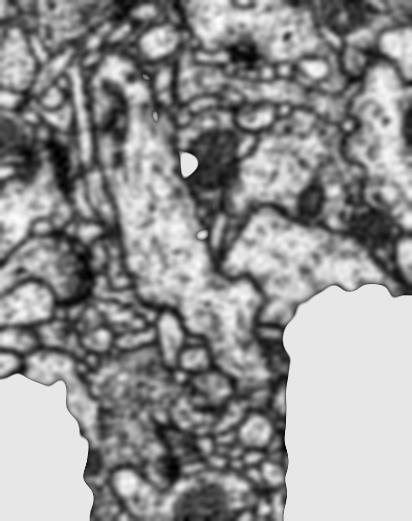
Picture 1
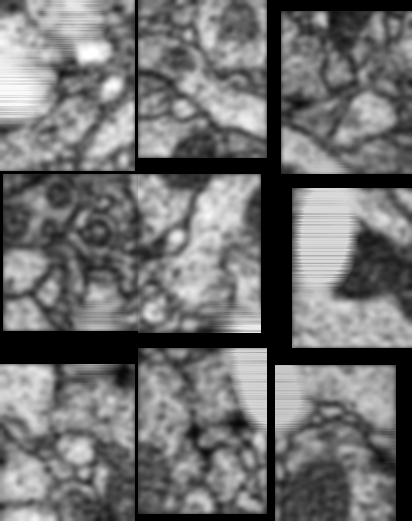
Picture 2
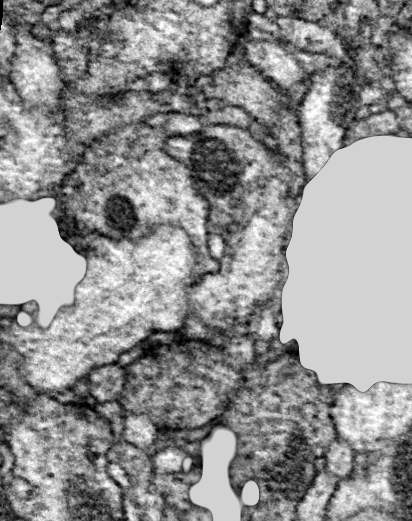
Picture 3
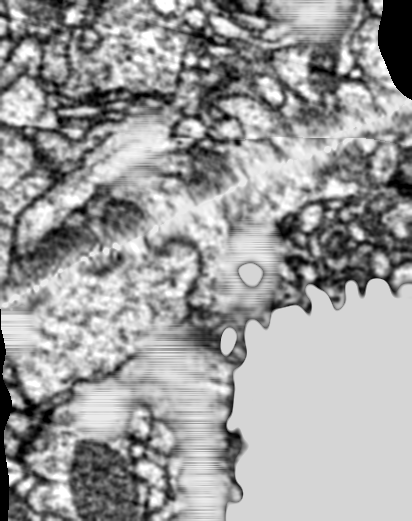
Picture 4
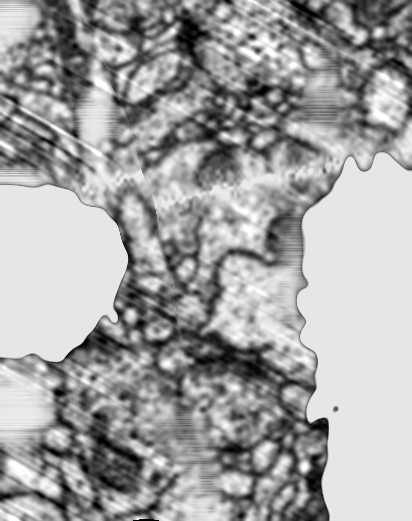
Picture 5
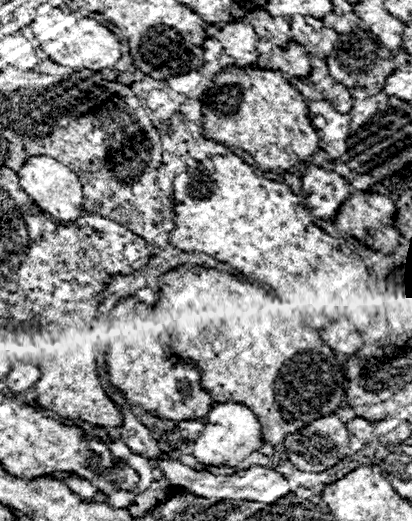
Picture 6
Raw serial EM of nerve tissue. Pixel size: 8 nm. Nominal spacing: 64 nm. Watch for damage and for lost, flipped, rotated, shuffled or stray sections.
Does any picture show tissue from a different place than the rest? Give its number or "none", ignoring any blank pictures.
6

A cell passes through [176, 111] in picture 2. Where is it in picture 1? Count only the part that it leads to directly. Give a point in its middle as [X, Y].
[252, 118]

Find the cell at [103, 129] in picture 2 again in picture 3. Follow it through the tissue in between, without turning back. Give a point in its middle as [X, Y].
[236, 84]

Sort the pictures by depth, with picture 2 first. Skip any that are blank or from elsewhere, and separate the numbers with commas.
2, 4, 5, 3, 1

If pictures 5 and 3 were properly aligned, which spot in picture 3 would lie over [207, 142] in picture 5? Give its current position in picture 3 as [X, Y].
[219, 129]

